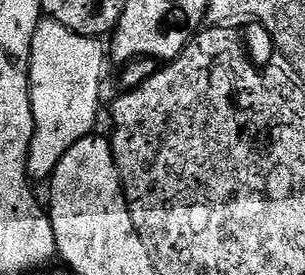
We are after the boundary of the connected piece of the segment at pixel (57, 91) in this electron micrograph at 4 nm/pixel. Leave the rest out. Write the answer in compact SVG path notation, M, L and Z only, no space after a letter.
M51 18L41 19L40 24L34 30L34 38L32 39L32 60L28 63L28 89L30 90L30 98L32 99L32 113L34 114L34 134L30 142L30 150L28 151L28 178L29 181L36 180L47 181L53 170L58 166L58 162L62 162L62 158L66 154L66 150L70 150L70 146L74 146L74 142L78 142L82 138L93 135L96 124L96 115L100 112L100 79L104 76L104 56L106 60L106 52L100 49L101 41L90 36L80 36L77 32L70 31L66 26L62 26L57 20Z

